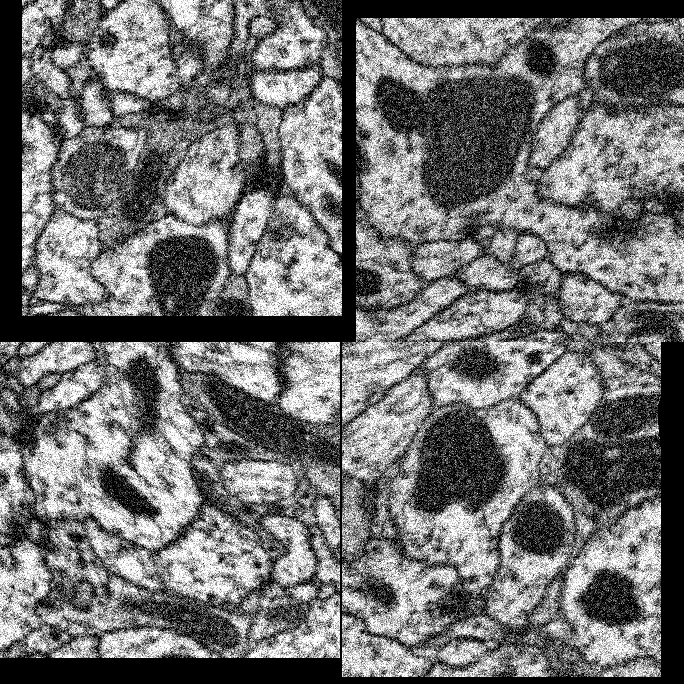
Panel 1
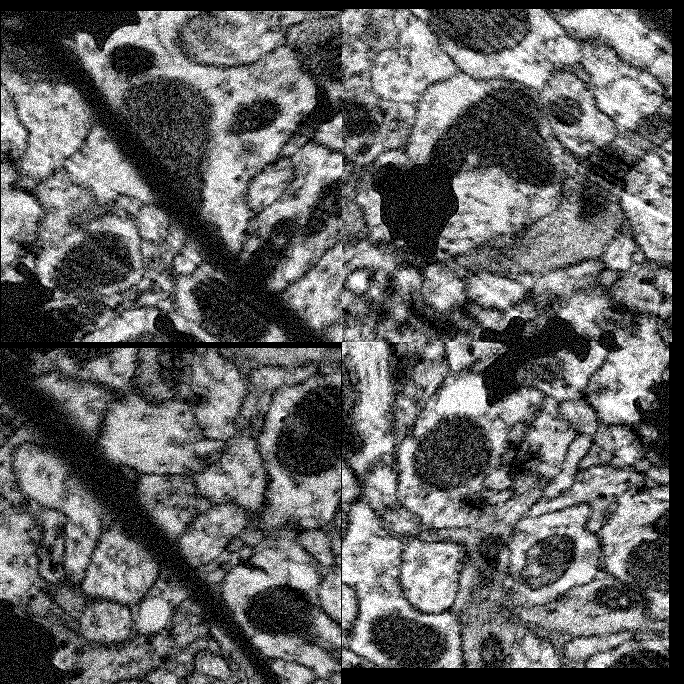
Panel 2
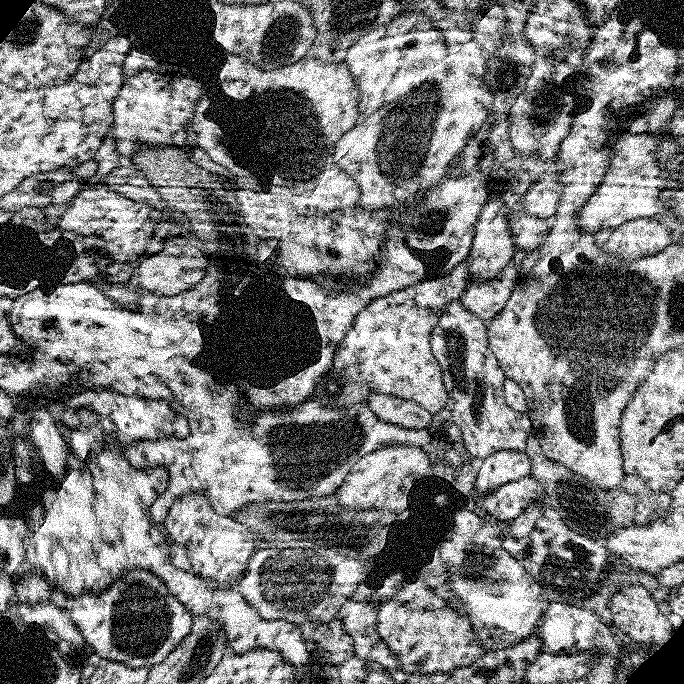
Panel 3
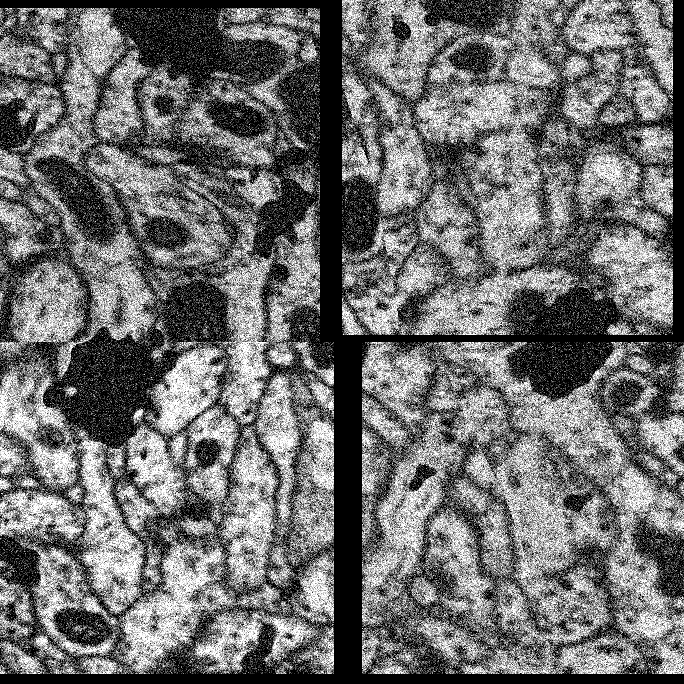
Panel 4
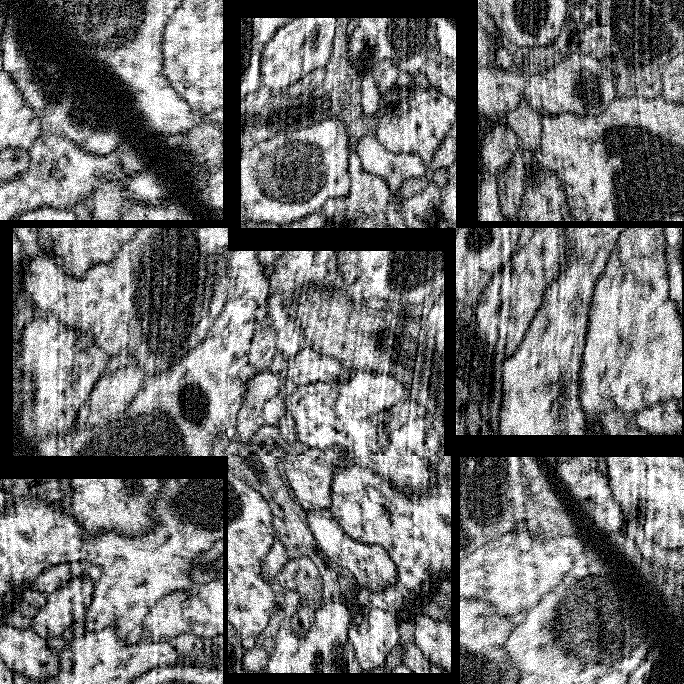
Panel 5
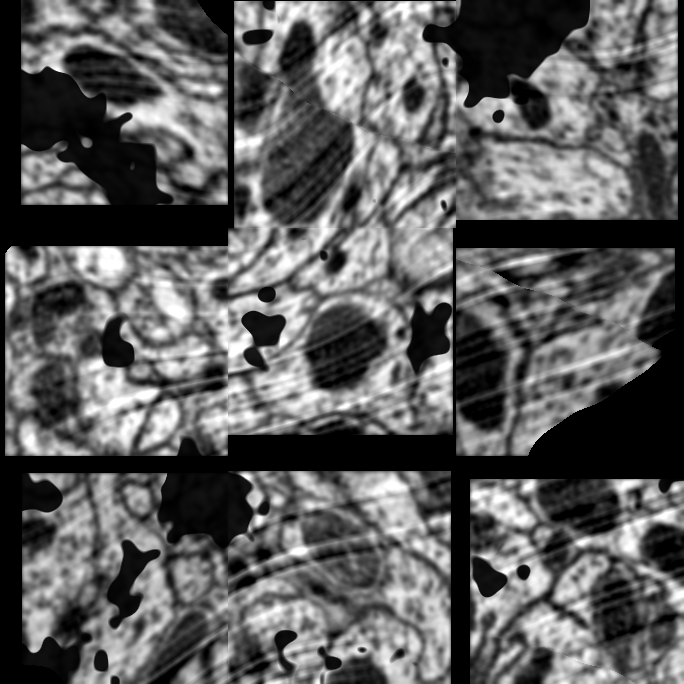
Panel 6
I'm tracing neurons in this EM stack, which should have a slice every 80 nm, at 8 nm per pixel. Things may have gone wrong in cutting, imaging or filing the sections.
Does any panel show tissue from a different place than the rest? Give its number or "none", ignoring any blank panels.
4

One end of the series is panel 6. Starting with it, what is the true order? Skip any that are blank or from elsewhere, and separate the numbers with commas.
6, 1, 3, 5, 2

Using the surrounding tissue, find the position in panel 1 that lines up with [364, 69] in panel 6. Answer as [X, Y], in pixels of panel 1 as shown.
[377, 211]

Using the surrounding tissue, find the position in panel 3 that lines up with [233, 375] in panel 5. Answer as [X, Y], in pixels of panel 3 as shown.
[46, 145]

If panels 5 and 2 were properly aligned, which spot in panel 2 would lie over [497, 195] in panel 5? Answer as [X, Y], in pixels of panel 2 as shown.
[482, 304]

